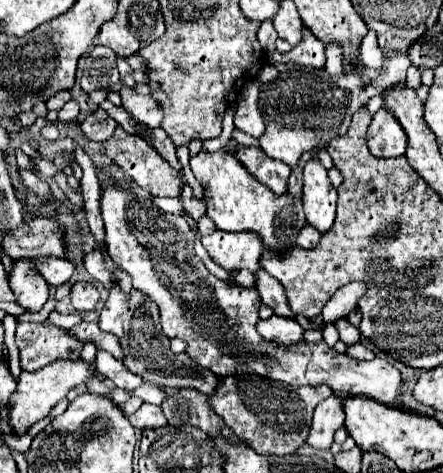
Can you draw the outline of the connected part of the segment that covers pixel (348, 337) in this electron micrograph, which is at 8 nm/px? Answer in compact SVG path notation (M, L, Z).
M346 318L338 320L338 322L336 322L336 328L338 328L338 332L340 332L340 340L342 340L346 346L354 346L354 344L360 342L360 330L358 330L354 324L350 324Z

